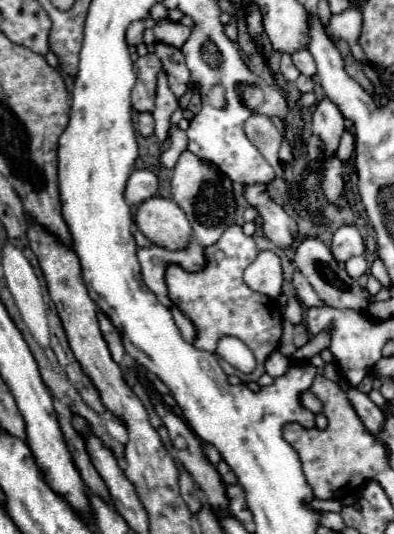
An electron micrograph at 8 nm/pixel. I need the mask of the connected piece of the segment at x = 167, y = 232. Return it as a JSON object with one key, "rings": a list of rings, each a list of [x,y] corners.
{"rings":[[[152,196],[144,200],[134,216],[140,232],[154,244],[166,244],[166,248],[184,248],[192,240],[192,228],[174,200]]]}

